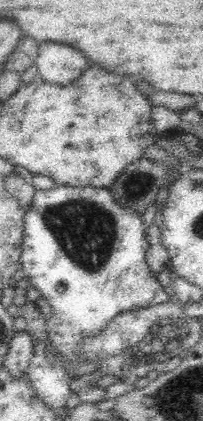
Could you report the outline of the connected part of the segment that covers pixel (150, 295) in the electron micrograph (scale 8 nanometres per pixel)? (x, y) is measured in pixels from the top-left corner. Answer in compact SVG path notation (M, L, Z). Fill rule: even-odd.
M56 185L48 190L35 190L33 194L32 202L23 217L20 262L28 285L36 287L51 304L51 315L45 319L50 343L59 354L73 362L85 363L83 356L77 358L74 354L80 339L102 332L116 315L133 308L172 300L157 281L157 273L150 272L145 263L145 253L150 247L145 229L149 225L141 220L142 214L115 201L108 187ZM59 285L65 287L63 293L59 291Z

